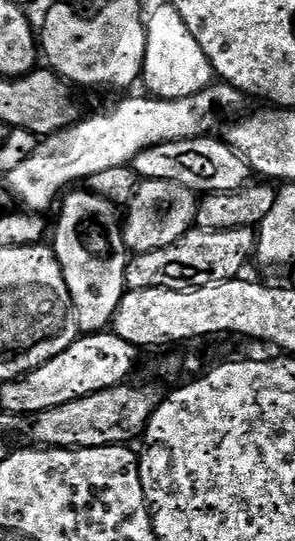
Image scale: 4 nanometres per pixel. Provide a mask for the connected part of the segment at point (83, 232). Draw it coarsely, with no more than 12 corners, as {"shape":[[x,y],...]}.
{"shape":[[62,196],[53,250],[79,326],[112,326],[128,290],[116,204]]}

